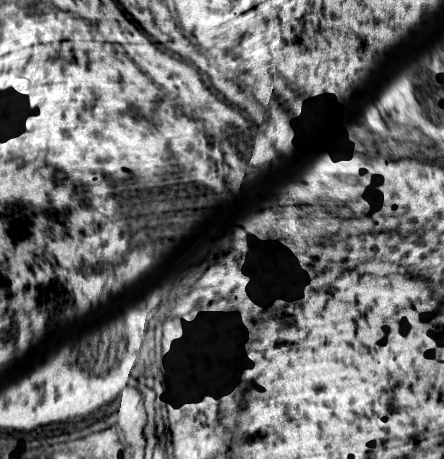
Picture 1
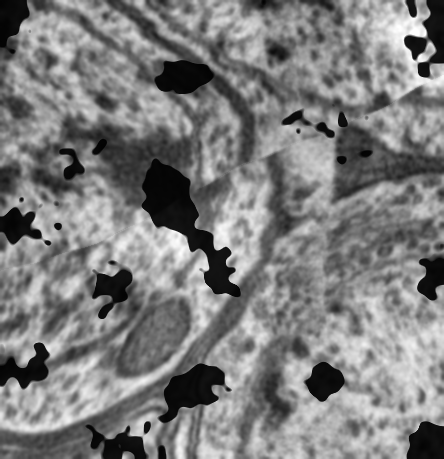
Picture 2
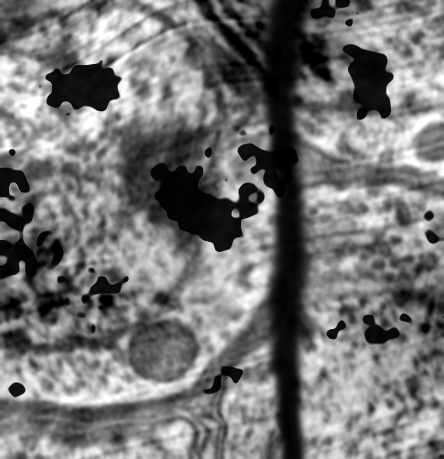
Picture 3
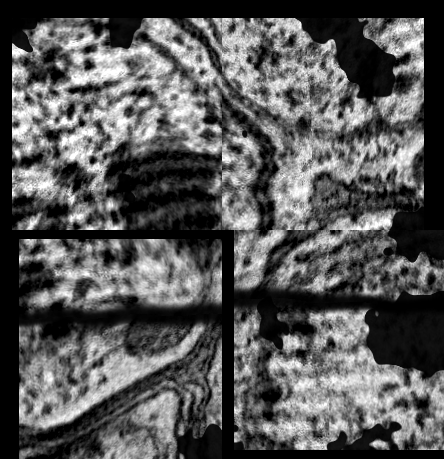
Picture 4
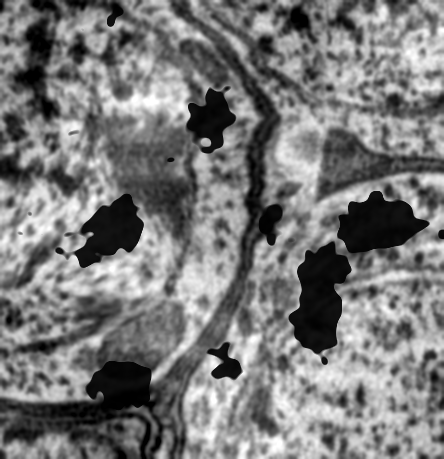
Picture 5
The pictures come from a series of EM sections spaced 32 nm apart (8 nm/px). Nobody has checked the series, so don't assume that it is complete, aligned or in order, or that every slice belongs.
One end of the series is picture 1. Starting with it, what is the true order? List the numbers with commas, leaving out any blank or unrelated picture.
1, 4, 3, 2, 5

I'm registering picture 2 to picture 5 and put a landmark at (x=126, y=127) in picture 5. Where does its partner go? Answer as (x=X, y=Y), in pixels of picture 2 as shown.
(x=123, y=135)

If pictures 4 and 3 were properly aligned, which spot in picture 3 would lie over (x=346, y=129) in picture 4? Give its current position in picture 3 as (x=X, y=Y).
(x=303, y=99)

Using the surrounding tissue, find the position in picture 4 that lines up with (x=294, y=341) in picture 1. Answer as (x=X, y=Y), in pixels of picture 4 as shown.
(x=315, y=352)

